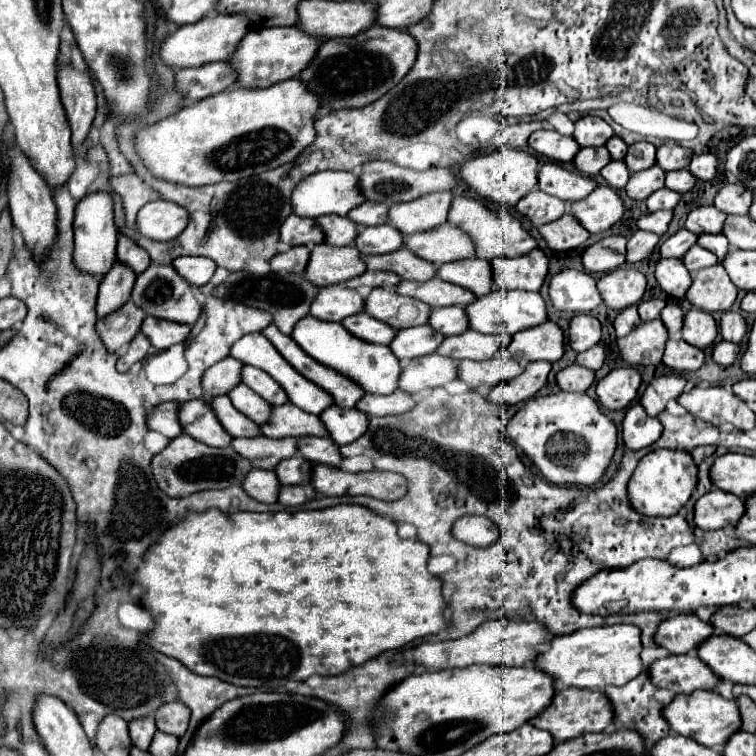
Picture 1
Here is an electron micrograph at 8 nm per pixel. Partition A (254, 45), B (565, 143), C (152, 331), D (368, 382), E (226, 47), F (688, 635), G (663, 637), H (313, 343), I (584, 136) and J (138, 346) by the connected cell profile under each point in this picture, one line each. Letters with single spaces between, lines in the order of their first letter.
A
B
C
D H
E
F G
I
J

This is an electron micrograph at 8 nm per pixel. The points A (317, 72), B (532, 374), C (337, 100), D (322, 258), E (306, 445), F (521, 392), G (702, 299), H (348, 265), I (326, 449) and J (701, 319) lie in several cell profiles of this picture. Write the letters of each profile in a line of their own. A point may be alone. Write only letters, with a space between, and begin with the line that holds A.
A C
B F
D H
E I
G
J

